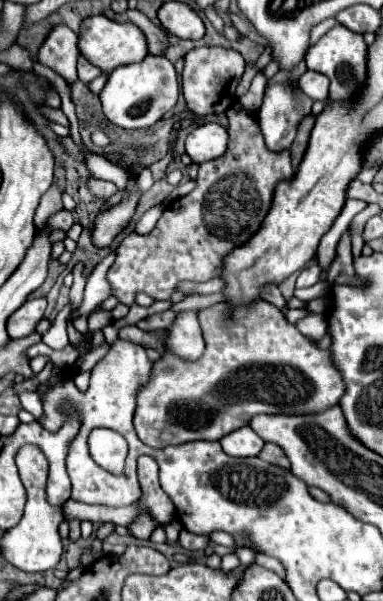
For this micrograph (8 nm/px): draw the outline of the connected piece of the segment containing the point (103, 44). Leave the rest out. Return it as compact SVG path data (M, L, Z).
M89 16L83 20L79 32L79 52L87 60L95 62L95 66L99 66L103 72L113 72L117 66L141 62L149 54L147 38L139 26L133 22L115 22L107 16Z

